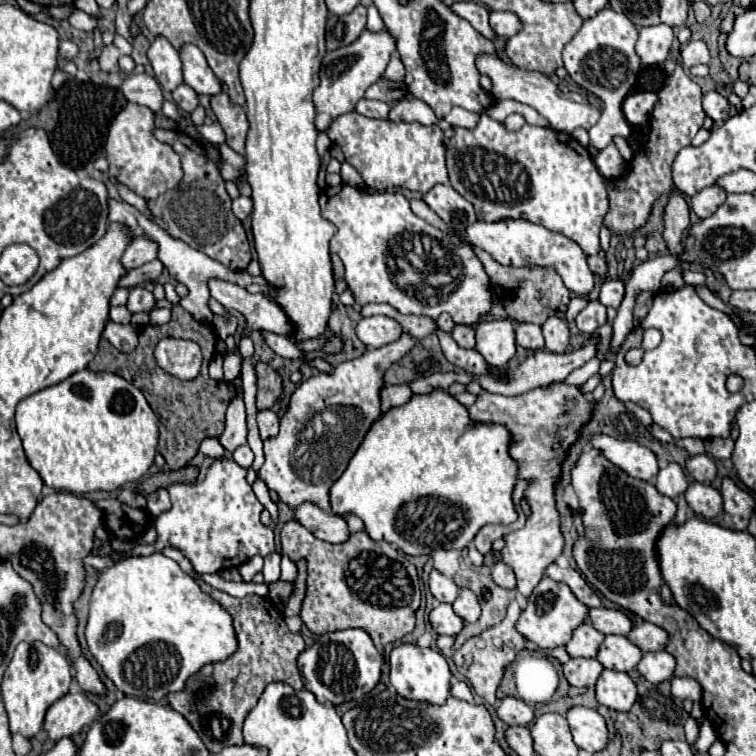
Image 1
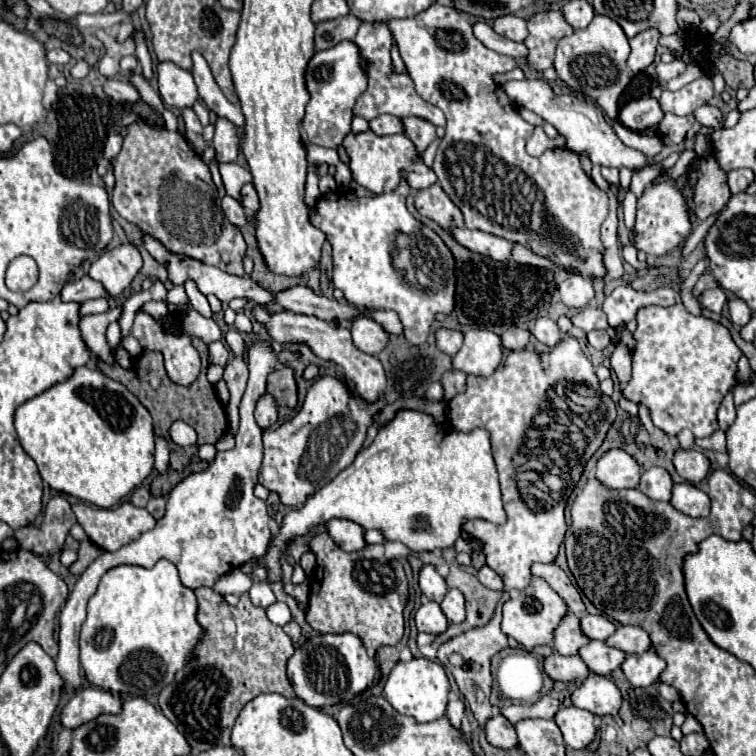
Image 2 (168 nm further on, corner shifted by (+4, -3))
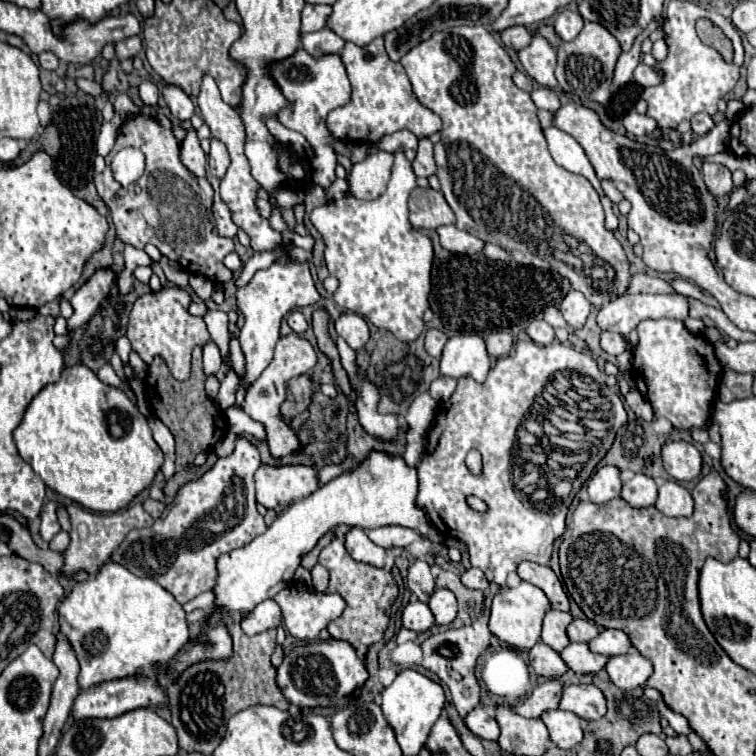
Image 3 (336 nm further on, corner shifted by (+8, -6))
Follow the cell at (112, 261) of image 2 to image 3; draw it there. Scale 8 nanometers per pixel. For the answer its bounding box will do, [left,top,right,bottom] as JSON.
[68,268,118,330]

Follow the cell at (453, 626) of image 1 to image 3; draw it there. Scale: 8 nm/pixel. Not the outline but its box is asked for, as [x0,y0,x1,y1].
[402,602,434,632]

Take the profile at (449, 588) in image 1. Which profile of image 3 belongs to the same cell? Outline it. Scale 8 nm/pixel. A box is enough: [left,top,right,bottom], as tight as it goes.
[408,560,436,602]

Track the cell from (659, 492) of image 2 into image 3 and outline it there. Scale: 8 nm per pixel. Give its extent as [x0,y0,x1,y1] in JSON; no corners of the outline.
[620,474,658,508]

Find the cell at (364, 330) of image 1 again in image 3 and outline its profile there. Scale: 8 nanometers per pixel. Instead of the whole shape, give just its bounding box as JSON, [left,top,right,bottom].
[334,312,370,350]

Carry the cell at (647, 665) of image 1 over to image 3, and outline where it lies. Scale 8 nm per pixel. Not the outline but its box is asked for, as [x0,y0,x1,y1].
[606,650,652,690]

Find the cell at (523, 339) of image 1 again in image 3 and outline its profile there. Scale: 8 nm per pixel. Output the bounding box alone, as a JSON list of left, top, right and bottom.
[486,332,514,356]

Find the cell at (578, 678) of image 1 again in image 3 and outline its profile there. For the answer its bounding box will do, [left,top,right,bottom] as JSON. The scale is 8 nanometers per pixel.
[530,642,568,678]

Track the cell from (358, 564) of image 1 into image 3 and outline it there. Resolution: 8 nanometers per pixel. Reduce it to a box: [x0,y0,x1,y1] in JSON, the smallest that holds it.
[320,536,398,648]

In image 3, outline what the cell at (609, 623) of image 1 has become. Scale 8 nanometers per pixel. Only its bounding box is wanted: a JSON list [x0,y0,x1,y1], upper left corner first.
[568,618,600,642]

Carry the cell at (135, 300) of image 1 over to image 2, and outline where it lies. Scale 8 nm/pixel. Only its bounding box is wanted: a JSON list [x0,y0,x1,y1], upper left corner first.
[80,307,120,363]

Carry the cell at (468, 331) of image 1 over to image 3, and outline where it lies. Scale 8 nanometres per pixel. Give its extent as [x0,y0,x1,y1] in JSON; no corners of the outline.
[424,330,448,358]

